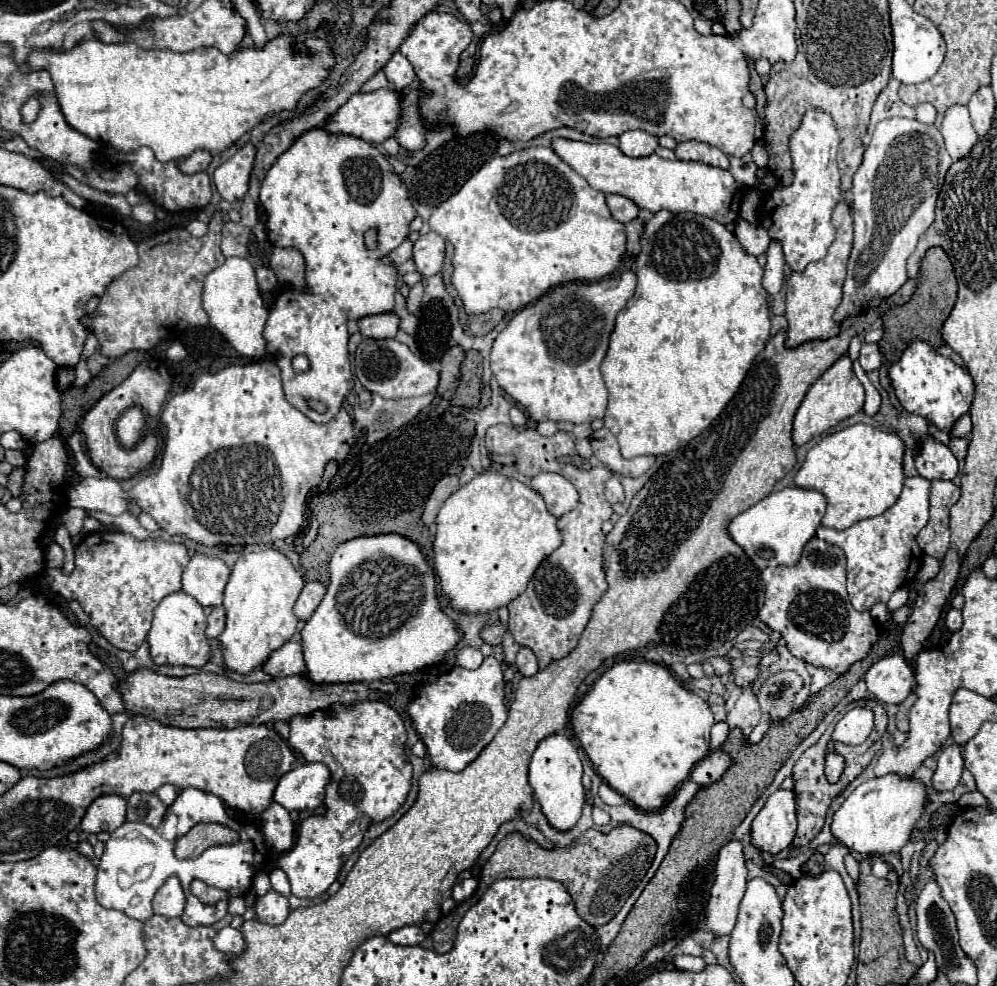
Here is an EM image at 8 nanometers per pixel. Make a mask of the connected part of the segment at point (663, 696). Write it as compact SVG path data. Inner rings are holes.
M619 662L571 712L571 724L595 772L635 806L657 810L709 754L709 732L715 720L707 702L679 684L667 666Z

